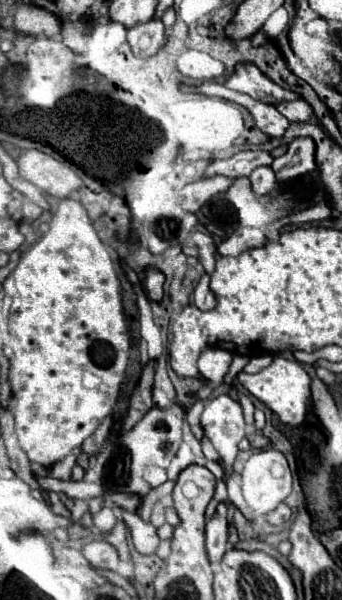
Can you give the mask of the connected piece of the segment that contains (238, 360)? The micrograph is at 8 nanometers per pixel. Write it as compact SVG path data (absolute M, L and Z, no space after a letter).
M238 353L233 354L233 361L224 377L224 383L228 384L228 375L237 375L240 371L242 371L244 366L248 363L249 359L250 358L245 355L240 355Z

